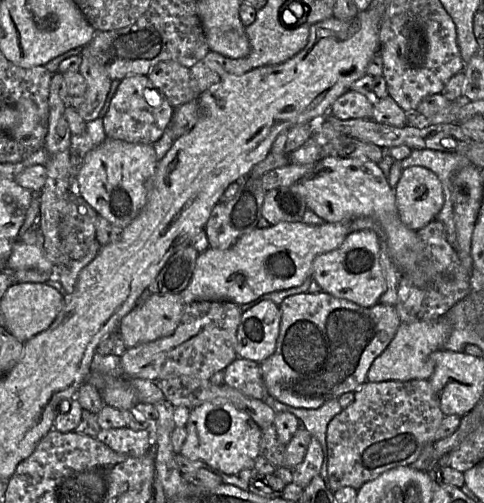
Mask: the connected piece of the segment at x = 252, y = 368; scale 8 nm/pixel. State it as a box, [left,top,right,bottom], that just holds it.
[224,357,269,401]

